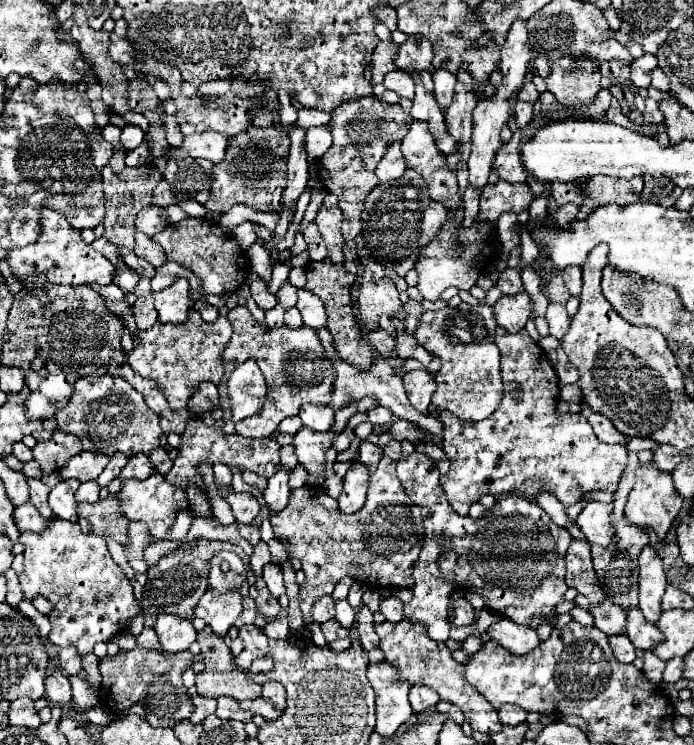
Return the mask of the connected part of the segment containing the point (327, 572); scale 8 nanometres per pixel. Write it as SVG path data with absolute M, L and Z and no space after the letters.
M382 456L376 472L370 476L370 492L368 500L362 510L356 514L342 514L338 510L338 502L330 498L322 486L302 486L298 490L290 492L288 506L270 518L274 538L278 542L286 542L290 548L290 556L298 558L302 564L302 572L306 574L304 584L300 586L300 610L304 624L310 626L312 620L312 604L324 596L332 594L334 586L344 578L352 576L358 582L364 582L374 588L388 588L388 586L400 586L400 588L412 588L412 564L416 562L416 554L422 548L424 542L424 526L420 508L410 504L410 498L404 494L402 484L396 478L396 462L388 456Z

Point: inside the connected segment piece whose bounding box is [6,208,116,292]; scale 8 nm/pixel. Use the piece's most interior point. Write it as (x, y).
(60, 256)

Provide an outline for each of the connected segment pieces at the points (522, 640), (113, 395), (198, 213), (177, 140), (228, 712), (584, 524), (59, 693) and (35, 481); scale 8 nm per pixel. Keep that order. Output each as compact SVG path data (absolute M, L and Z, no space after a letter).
M508 618L492 624L488 628L488 634L492 636L494 642L498 642L500 646L508 648L514 654L526 654L530 650L534 650L540 644L540 638L536 634L536 630L532 630L530 626L522 626L516 624Z
M90 374L76 380L70 402L56 414L58 430L76 434L84 450L100 452L106 456L114 456L116 452L126 456L134 456L138 452L150 454L160 446L162 428L158 420L160 418L146 406L140 392L136 392L124 378L110 374Z
M194 199L181 201L178 205L190 216L194 218L203 218L207 214L206 208Z
M166 118L166 140L168 140L170 146L180 146L182 140L184 140L184 136L182 136L174 118Z
M218 698L218 708L216 708L216 716L224 718L224 720L240 720L240 722L250 722L252 720L252 712L246 712L240 708L238 700L232 698Z
M588 502L588 506L582 510L582 514L576 520L576 526L584 532L588 542L608 546L614 528L612 528L612 504L602 502Z
M56 670L52 676L46 678L46 698L52 704L66 704L72 700L70 682L60 670Z
M28 478L28 486L30 486L30 502L38 508L38 512L46 518L52 516L50 506L48 506L48 494L50 488L40 480L40 478Z

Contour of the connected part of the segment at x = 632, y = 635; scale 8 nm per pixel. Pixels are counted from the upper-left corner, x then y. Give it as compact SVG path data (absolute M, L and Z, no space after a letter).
M638 608L628 610L628 626L626 626L626 630L628 630L626 634L628 634L630 642L636 648L642 648L642 650L650 650L656 644L660 644L660 640L662 640L660 630L656 628L656 624L648 622Z

